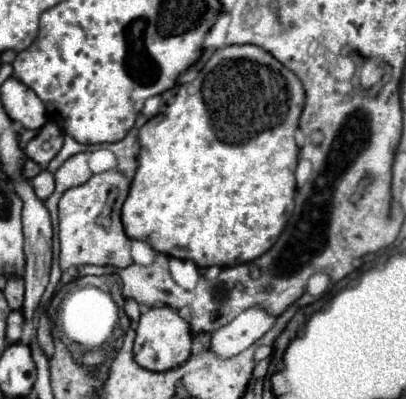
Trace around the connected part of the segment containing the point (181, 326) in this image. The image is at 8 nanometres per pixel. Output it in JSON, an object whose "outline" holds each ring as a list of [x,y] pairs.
{"outline":[[[154,306],[140,316],[134,340],[134,360],[140,368],[152,372],[172,370],[188,360],[190,350],[192,350],[190,324],[184,318],[180,318],[176,310],[172,310],[170,306]]]}

